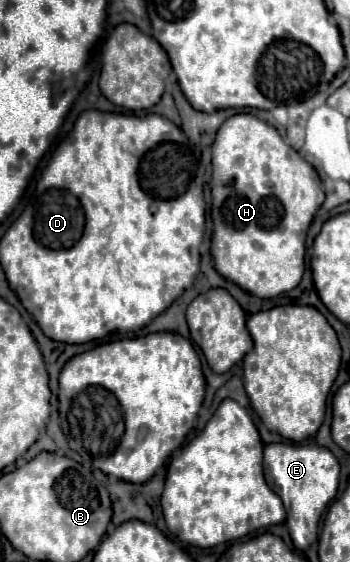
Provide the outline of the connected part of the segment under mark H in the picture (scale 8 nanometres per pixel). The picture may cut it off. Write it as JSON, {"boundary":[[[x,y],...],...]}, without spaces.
{"boundary":[[[235,114],[221,124],[213,142],[211,198],[211,252],[217,272],[259,298],[275,298],[281,292],[293,290],[305,270],[305,238],[309,224],[325,200],[315,168],[297,150],[285,144],[273,126],[253,114]]]}

